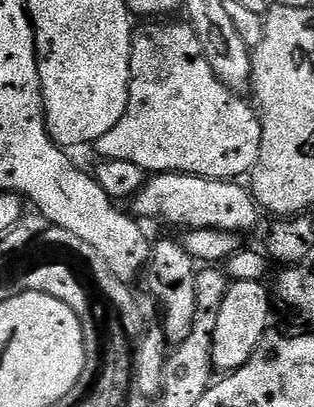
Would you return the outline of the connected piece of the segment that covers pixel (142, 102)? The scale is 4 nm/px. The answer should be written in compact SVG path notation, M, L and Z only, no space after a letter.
M148 20L145 21L148 22L145 26L137 25L135 27L132 36L132 51L130 52L130 96L128 97L128 107L122 116L122 120L118 120L118 124L114 124L114 128L110 128L110 132L106 132L106 136L102 136L95 142L94 150L100 153L99 157L101 159L130 160L130 164L138 164L138 168L142 168L146 172L193 174L202 178L229 180L243 179L243 174L244 177L251 175L256 168L256 161L260 155L260 145L262 144L259 113L254 109L251 101L245 100L241 95L226 89L216 79L214 68L210 68L210 60L206 60L206 56L202 52L202 44L198 44L198 36L194 32L194 28L184 20L180 20L180 22L168 21L172 20Z

